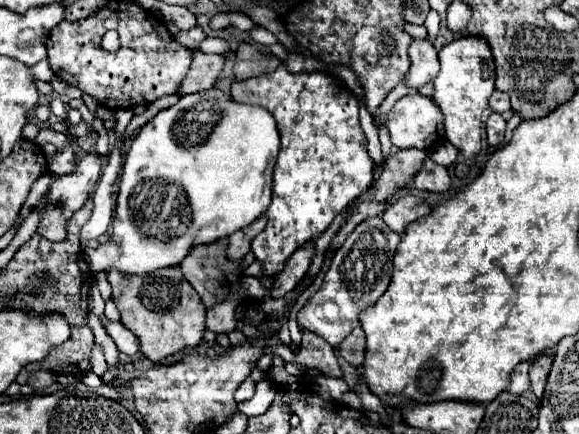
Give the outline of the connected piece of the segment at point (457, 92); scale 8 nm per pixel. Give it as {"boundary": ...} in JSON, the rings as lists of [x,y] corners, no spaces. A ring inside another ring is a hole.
{"boundary":[[[464,37],[450,41],[440,51],[440,73],[432,81],[432,101],[444,115],[446,139],[468,159],[476,157],[482,147],[482,111],[488,107],[488,99],[494,91],[496,65],[486,39]]]}

